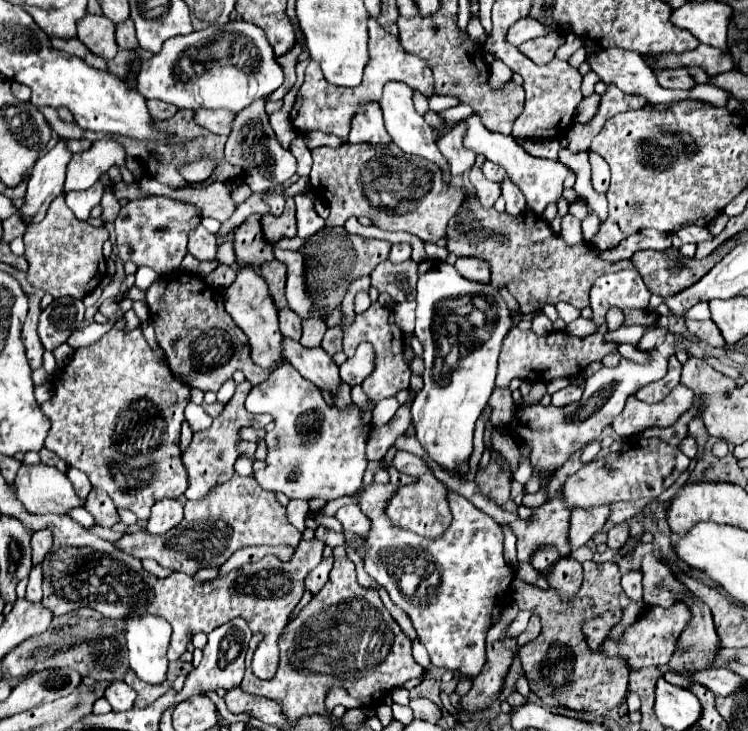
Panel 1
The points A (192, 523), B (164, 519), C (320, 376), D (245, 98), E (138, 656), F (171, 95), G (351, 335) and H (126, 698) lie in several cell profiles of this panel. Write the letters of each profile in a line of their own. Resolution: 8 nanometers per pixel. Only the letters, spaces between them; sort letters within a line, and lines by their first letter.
A
B
C
D F
E
G
H

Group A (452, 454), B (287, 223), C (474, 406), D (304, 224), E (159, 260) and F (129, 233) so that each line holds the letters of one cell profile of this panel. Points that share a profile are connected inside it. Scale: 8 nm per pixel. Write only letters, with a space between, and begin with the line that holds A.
A C
B
D
E F

